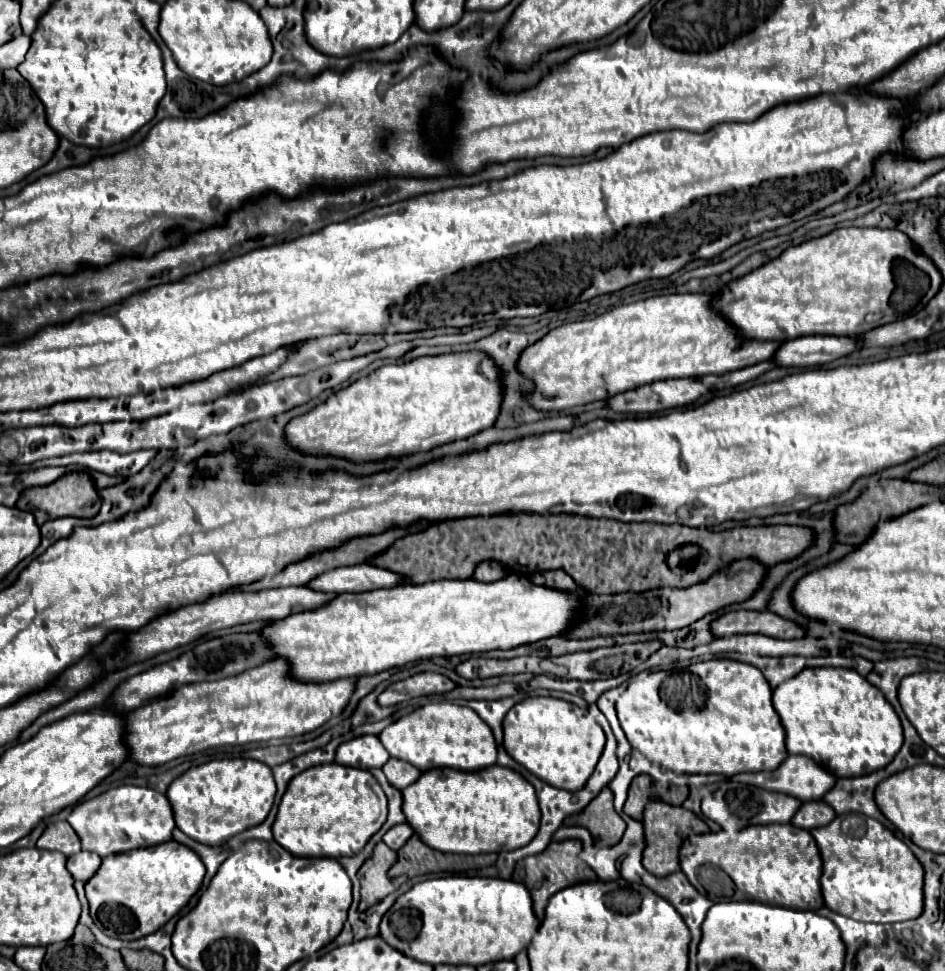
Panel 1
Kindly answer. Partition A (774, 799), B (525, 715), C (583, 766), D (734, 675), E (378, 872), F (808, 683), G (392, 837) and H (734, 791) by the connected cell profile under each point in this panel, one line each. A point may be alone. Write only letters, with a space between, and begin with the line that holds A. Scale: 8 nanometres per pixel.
A H
B C
D
E
F
G

